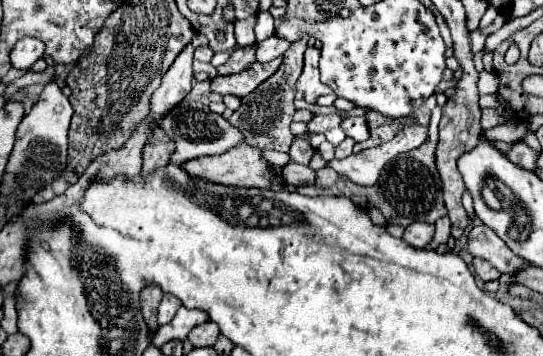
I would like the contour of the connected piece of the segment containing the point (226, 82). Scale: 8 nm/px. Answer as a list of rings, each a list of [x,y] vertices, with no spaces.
[[[276,58],[272,62],[260,64],[254,62],[250,68],[246,68],[240,74],[232,74],[232,76],[216,76],[212,80],[210,90],[218,92],[218,94],[234,94],[238,98],[248,96],[252,90],[256,90],[256,86],[260,86],[266,78],[270,78],[278,66],[282,64],[282,58]]]

